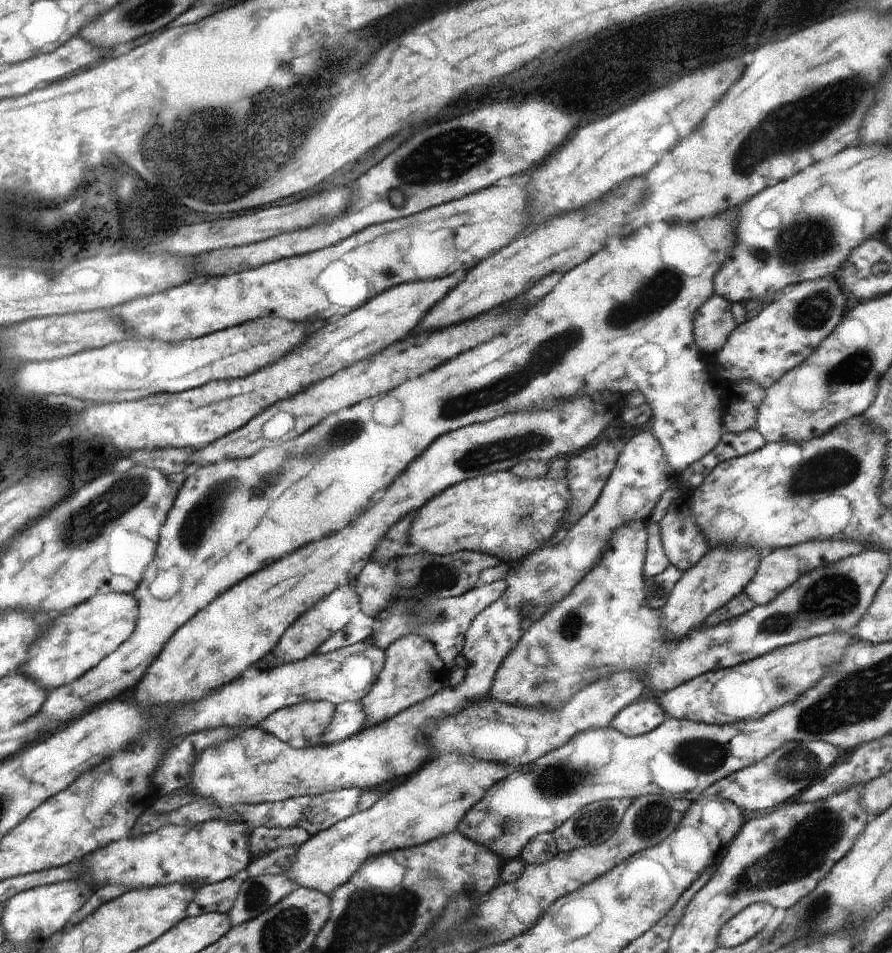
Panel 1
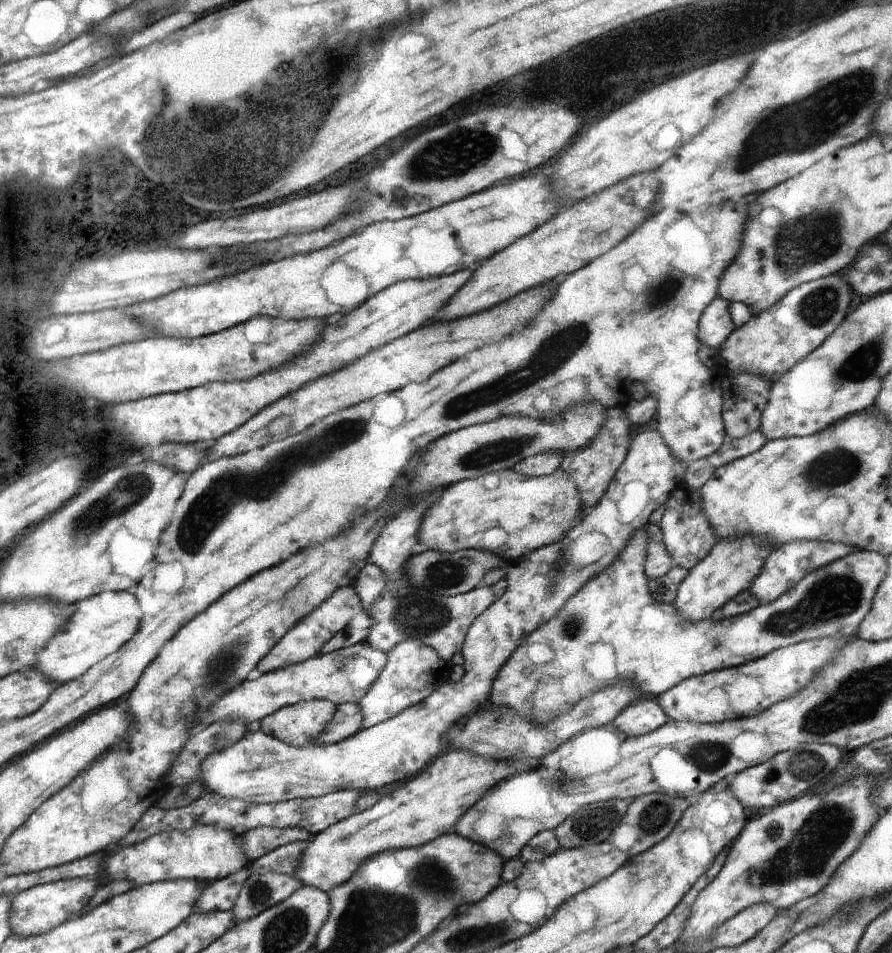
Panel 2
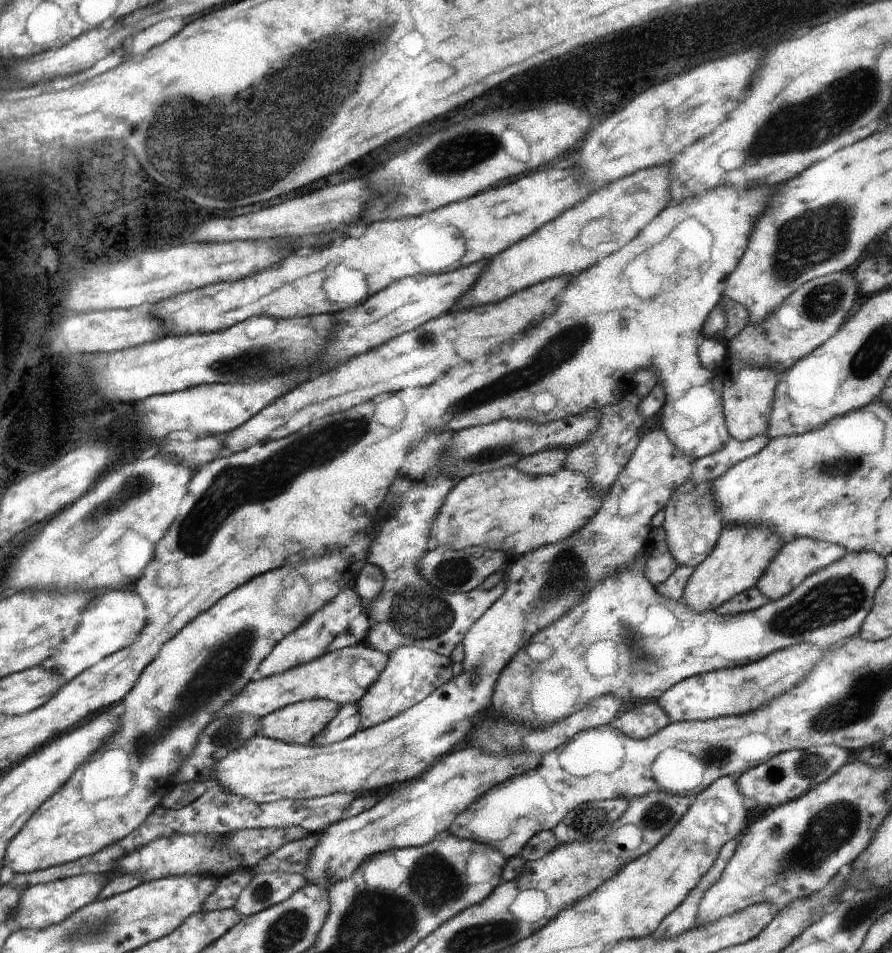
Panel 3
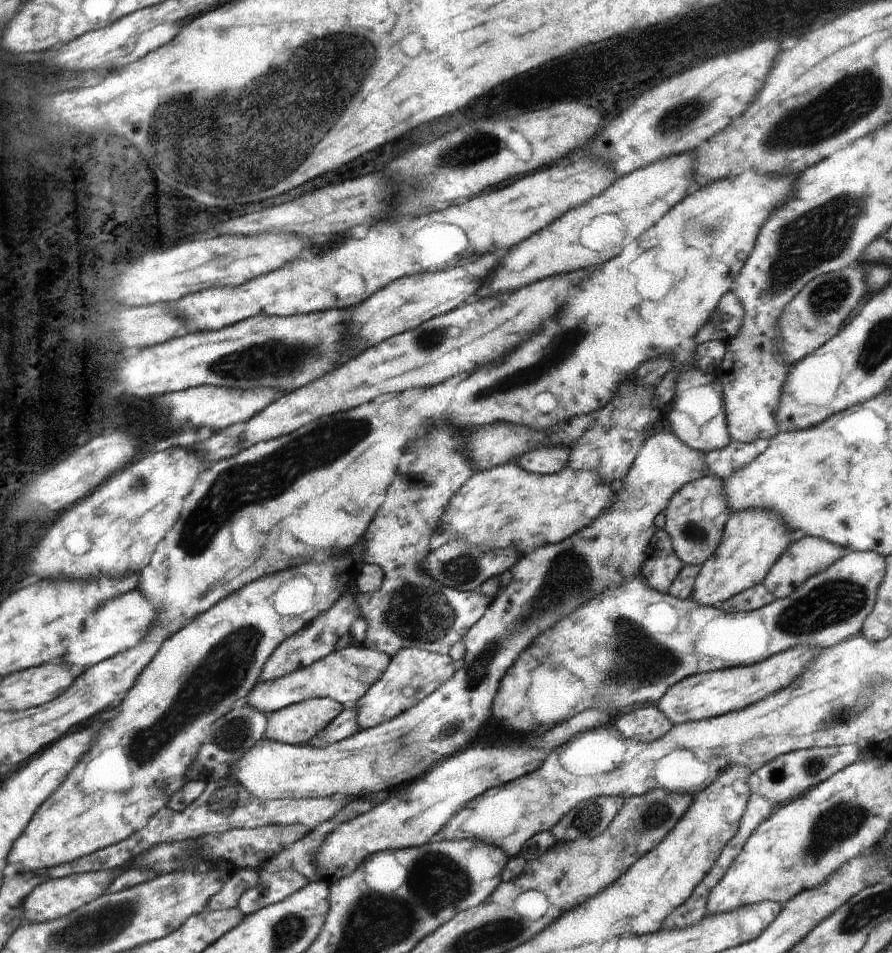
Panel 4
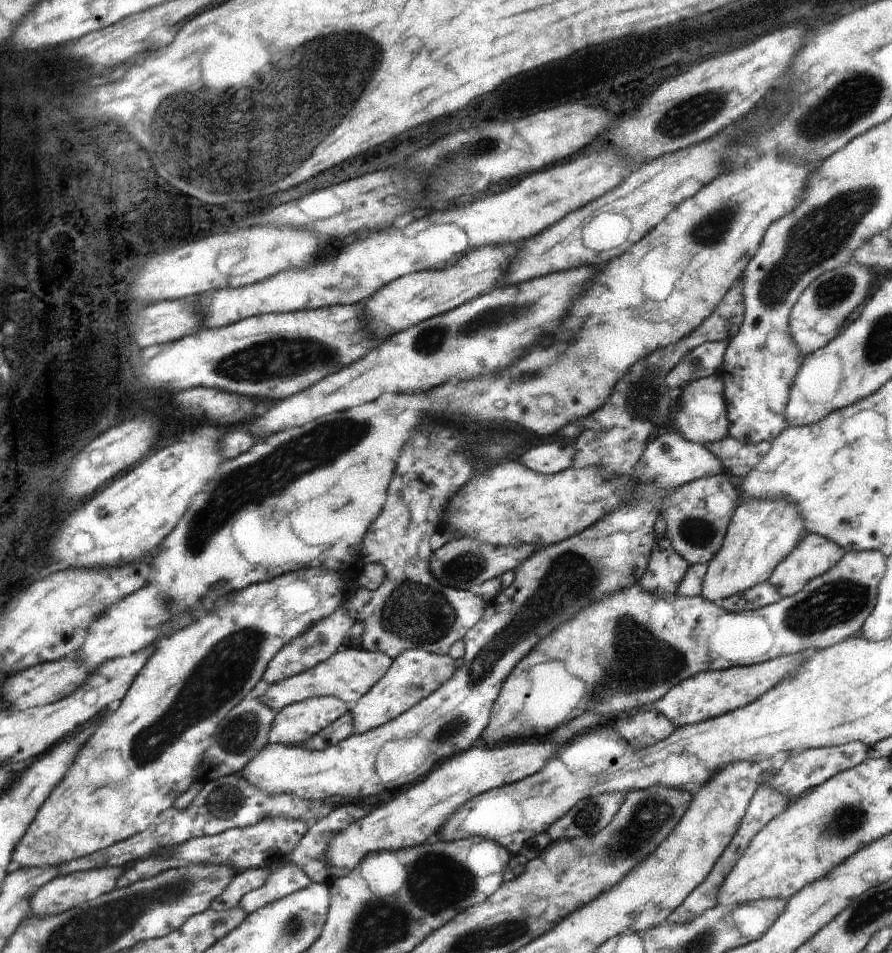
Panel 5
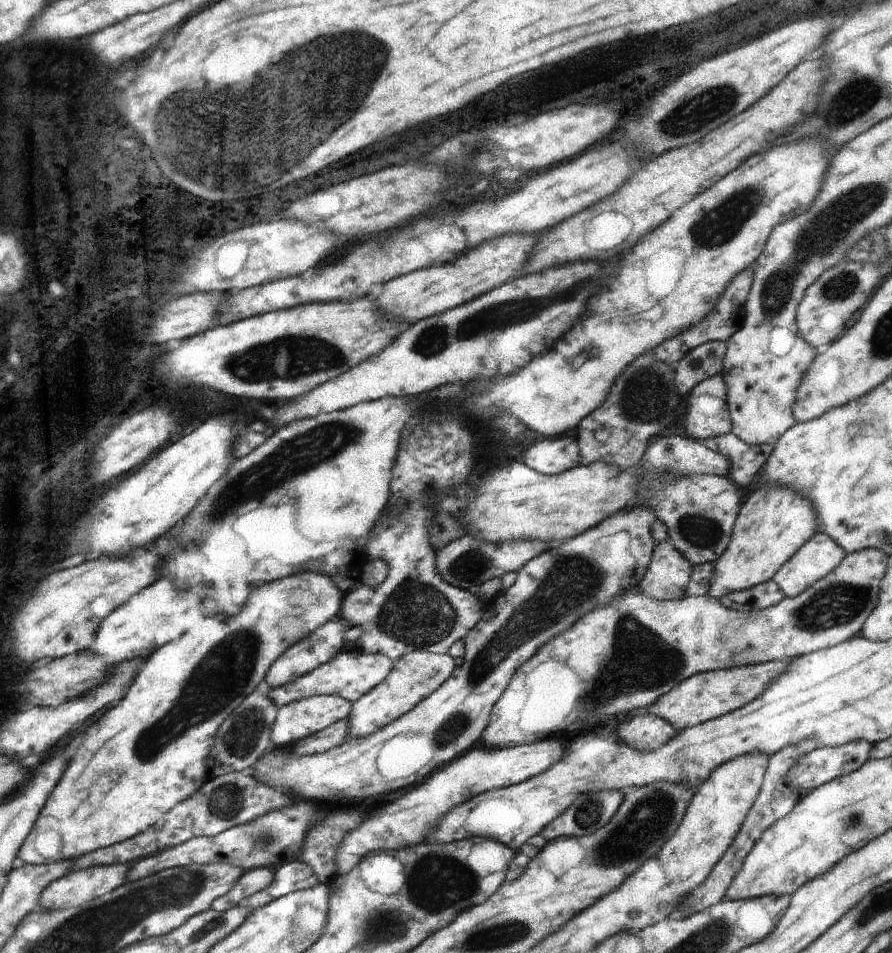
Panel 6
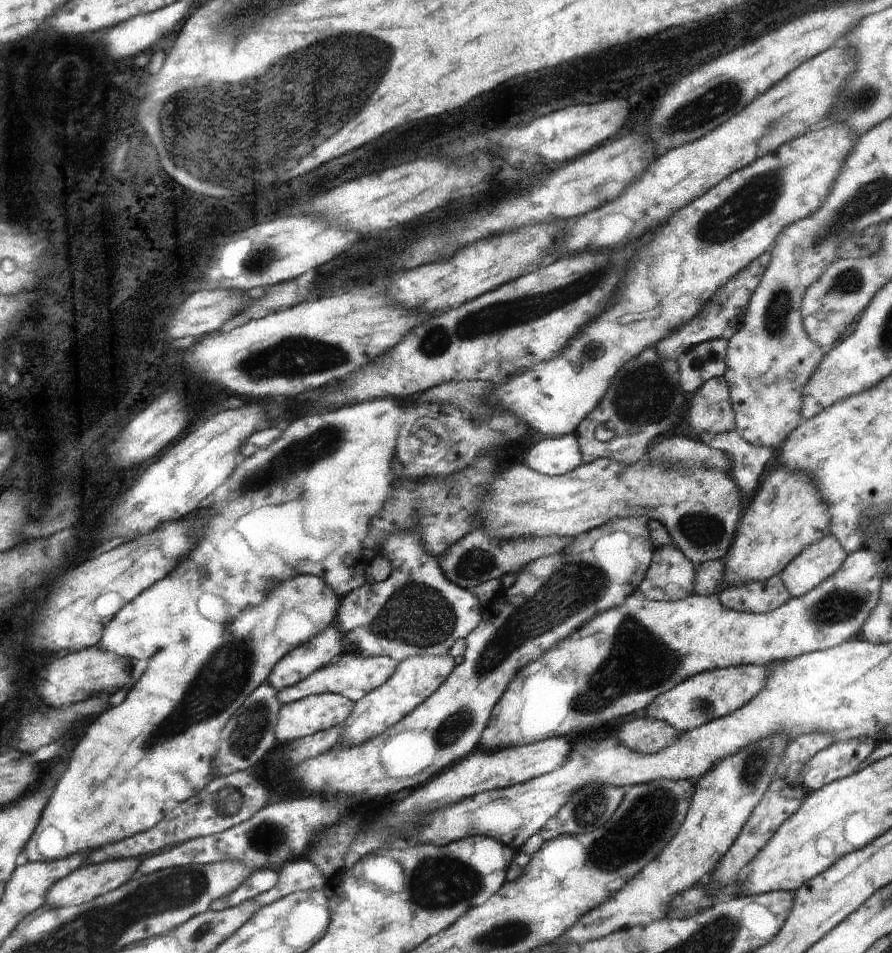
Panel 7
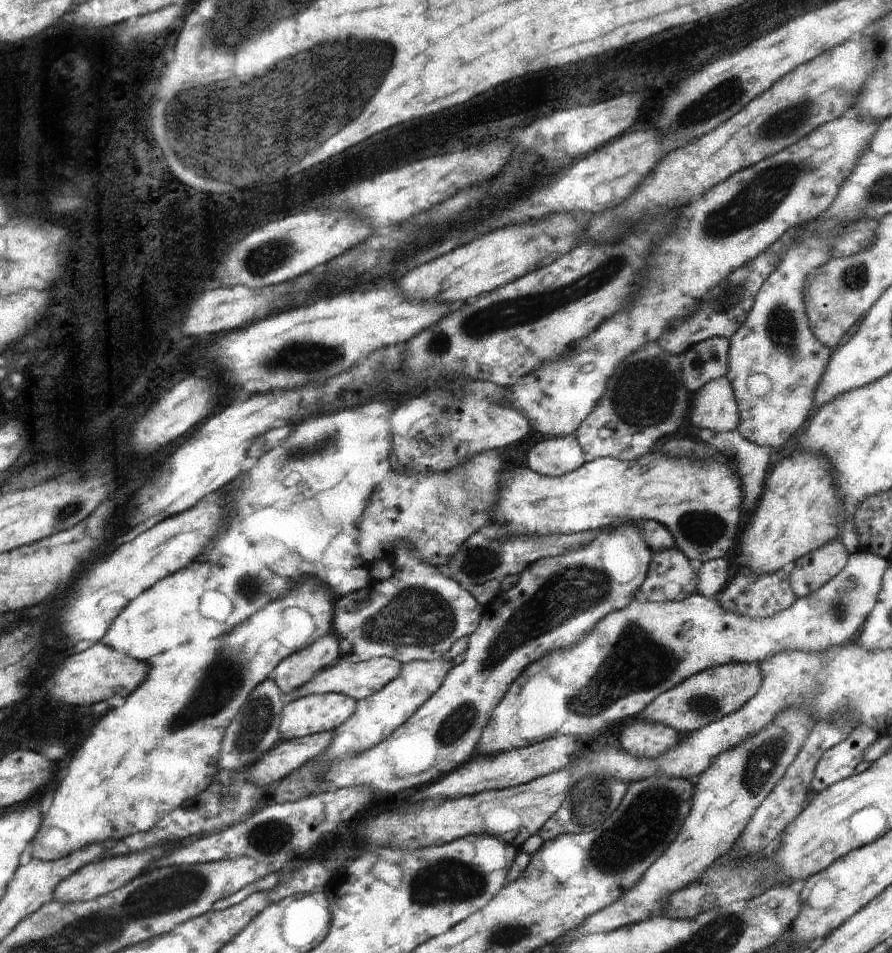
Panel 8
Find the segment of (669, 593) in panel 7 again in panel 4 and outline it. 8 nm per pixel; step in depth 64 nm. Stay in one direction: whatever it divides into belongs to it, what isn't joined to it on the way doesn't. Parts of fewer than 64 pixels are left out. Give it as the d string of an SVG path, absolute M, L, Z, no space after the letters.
M656 529L650 539L641 574L644 582L660 593L666 593L685 564L674 554L670 535Z

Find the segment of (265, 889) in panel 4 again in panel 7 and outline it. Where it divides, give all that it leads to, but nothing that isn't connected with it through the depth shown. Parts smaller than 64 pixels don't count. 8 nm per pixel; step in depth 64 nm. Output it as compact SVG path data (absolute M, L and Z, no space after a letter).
M295 858L277 870L279 874L278 884L253 898L261 907L296 891L322 891L328 881L319 871L319 868L314 866L314 863L304 859Z

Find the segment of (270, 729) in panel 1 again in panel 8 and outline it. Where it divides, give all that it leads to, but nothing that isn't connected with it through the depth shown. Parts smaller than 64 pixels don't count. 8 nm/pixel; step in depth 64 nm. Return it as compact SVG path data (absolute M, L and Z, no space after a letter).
M312 693L289 700L280 717L280 740L287 741L306 735L333 731L356 712L357 700L342 693Z

